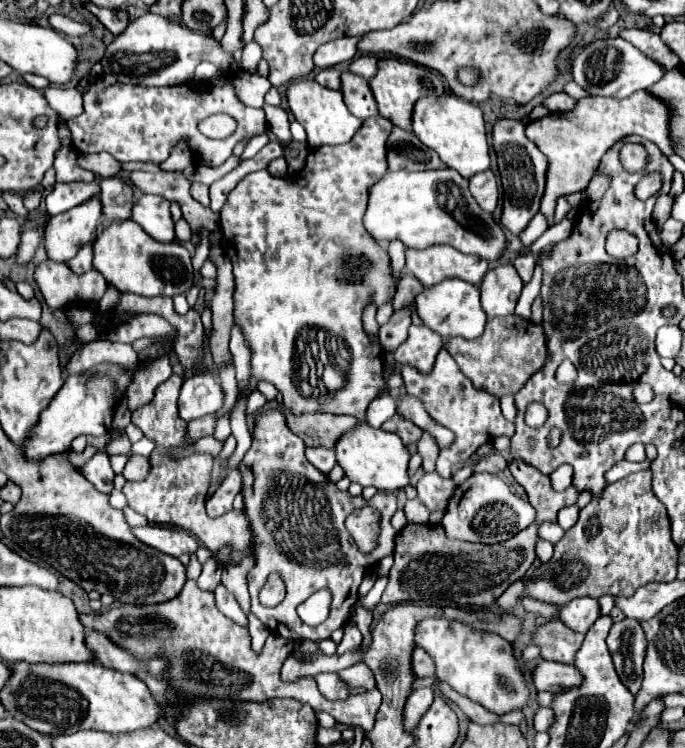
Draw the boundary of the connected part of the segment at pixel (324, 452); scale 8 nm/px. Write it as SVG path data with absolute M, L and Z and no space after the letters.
M307 448L307 458L323 474L329 474L331 468L335 466L335 462L337 462L335 452L327 450L327 448Z

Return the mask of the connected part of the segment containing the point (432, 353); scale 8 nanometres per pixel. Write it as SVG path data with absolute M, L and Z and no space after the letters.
M411 326L407 342L393 352L393 358L397 364L409 364L421 374L429 374L441 348L443 338L437 332L427 326Z

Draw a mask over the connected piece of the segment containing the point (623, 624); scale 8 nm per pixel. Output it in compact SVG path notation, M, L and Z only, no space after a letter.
M627 618L615 622L609 632L607 644L621 682L631 690L631 694L639 692L643 678L643 658L647 650L645 632L639 620Z

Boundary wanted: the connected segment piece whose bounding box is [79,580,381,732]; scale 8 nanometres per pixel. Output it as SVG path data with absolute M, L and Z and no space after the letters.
M187 580L177 598L153 606L133 606L133 614L125 608L113 608L101 614L79 614L79 620L89 630L107 632L123 648L131 648L135 656L167 656L171 660L171 688L187 700L197 700L199 696L231 696L233 700L295 698L309 704L315 712L329 712L339 724L361 726L363 732L373 728L375 714L381 706L381 694L377 690L353 692L343 702L327 702L313 678L283 682L279 672L283 660L293 650L293 642L271 634L261 654L255 654L251 650L249 630L223 616L215 606L213 594L199 590L195 580Z

